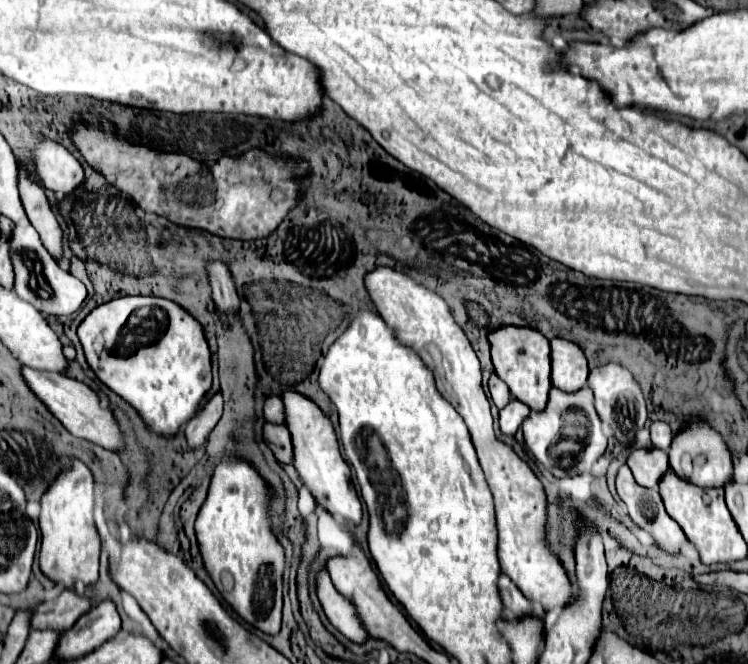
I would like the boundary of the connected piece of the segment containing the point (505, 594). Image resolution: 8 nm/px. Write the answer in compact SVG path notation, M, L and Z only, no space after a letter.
M499 574L497 578L497 586L499 586L499 594L503 600L503 610L505 614L513 614L513 616L525 616L531 612L533 606L529 606L529 600L521 594L521 590L513 584L513 580L507 578L507 574Z

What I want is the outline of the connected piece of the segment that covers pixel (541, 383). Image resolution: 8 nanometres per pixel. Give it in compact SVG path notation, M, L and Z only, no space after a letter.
M505 326L497 332L489 334L491 342L491 358L497 376L509 386L509 392L519 402L525 402L533 412L541 412L547 406L549 390L551 390L551 346L549 340L531 328Z

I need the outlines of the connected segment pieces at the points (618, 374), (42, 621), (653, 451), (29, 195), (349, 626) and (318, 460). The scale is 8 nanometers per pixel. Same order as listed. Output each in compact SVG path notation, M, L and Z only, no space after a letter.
M615 362L599 366L599 368L591 370L591 374L589 374L589 388L595 394L595 410L601 418L601 422L605 422L613 430L613 434L619 442L623 442L623 444L635 442L637 432L647 422L647 408L645 408L643 392L639 388L639 384L633 380L633 376L629 374L629 370Z
M65 588L57 598L37 604L37 610L33 610L31 628L69 630L81 614L91 610L93 602L95 600L89 596L79 596L73 588Z
M657 448L635 450L629 456L627 466L631 468L635 480L641 486L645 486L645 488L659 488L661 478L669 470L669 460L667 460L667 454L663 450L657 450Z
M21 172L19 174L19 192L21 192L23 208L33 228L39 232L43 246L49 250L53 258L59 258L61 256L61 228L45 198L43 188L35 180L31 180L25 172Z
M323 572L317 578L317 596L323 604L323 610L329 618L329 622L341 634L345 634L353 642L365 642L367 632L363 630L363 626L355 614L355 606L335 590L327 572Z
M285 392L283 402L287 410L287 428L293 436L293 448L295 448L293 464L303 484L309 488L319 508L323 508L329 514L339 514L343 520L351 522L353 526L359 526L363 520L363 506L351 484L351 470L339 454L337 436L333 432L331 420L303 394Z

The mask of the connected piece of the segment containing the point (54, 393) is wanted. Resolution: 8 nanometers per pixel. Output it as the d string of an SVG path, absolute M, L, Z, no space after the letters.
M21 364L21 376L25 378L25 384L29 386L29 390L33 390L33 394L51 410L51 414L73 434L79 438L85 438L93 444L99 444L107 450L121 450L123 448L123 440L119 436L117 424L109 412L109 408L103 408L99 404L97 394L85 386L83 382L77 382L73 378L69 378L63 372L47 372L47 370L33 370L25 364Z

